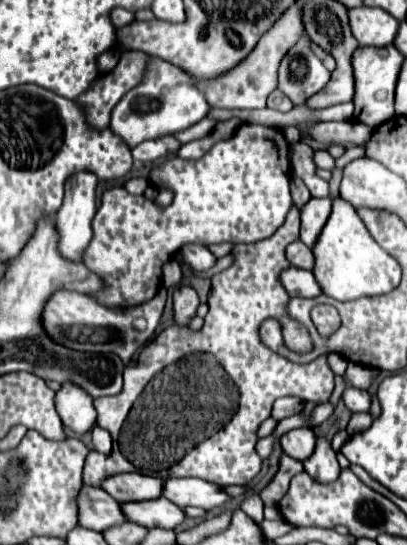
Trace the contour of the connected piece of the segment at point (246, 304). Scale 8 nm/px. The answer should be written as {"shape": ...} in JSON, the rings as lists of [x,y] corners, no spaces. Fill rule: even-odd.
{"shape":[[[291,206],[283,226],[263,242],[255,244],[237,244],[233,246],[233,264],[225,268],[223,272],[213,276],[213,286],[209,294],[209,312],[205,316],[203,328],[199,332],[193,332],[183,326],[169,326],[165,328],[159,336],[155,336],[151,342],[145,344],[145,348],[139,354],[139,364],[137,366],[126,366],[125,386],[119,394],[115,396],[103,396],[95,400],[95,410],[97,410],[97,426],[105,428],[113,436],[112,453],[106,458],[104,454],[90,451],[83,468],[83,482],[91,486],[99,486],[105,476],[132,472],[133,464],[129,464],[122,458],[117,436],[119,430],[125,422],[125,416],[131,410],[131,404],[137,400],[137,396],[143,392],[145,384],[153,378],[153,374],[161,372],[165,364],[173,364],[173,360],[179,360],[185,356],[185,352],[193,352],[193,348],[201,348],[201,352],[213,352],[217,360],[221,360],[221,366],[233,376],[233,382],[237,384],[241,392],[241,412],[233,416],[233,420],[221,430],[215,432],[209,440],[201,442],[193,452],[189,452],[179,464],[175,464],[169,472],[173,478],[201,478],[207,482],[213,482],[217,486],[229,486],[229,484],[239,484],[245,486],[251,482],[259,470],[261,470],[261,458],[255,452],[257,444],[257,428],[259,424],[271,416],[271,406],[277,398],[281,396],[299,396],[307,402],[327,402],[333,386],[335,386],[335,374],[327,366],[327,360],[319,358],[317,364],[293,364],[287,358],[271,352],[259,342],[259,324],[265,318],[275,318],[283,326],[283,334],[287,340],[289,350],[299,350],[299,352],[309,352],[303,348],[311,348],[311,338],[309,332],[303,324],[297,320],[289,318],[287,314],[287,302],[289,294],[277,280],[279,272],[283,268],[289,268],[289,262],[285,260],[285,246],[295,242],[299,238],[299,210],[297,206]]]}

